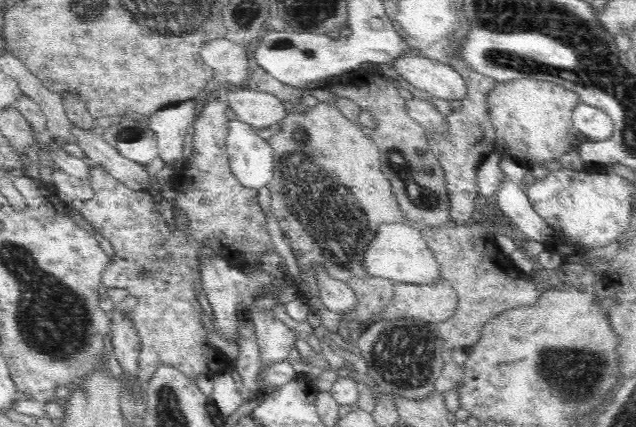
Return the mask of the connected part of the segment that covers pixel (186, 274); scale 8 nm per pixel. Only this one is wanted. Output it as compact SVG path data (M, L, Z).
M217 98L209 99L206 104L203 106L202 111L197 115L197 119L193 122L194 127L194 136L192 141L192 154L189 157L188 170L182 172L182 184L178 184L178 190L176 191L176 198L173 201L173 207L182 210L187 216L189 221L188 228L181 232L178 229L175 232L171 232L165 219L163 219L162 214L159 211L156 211L155 204L153 203L153 196L148 190L132 190L131 188L126 187L119 180L116 180L114 177L110 176L110 173L106 172L101 166L91 167L89 177L87 181L89 182L90 188L94 190L94 196L90 200L84 201L84 206L81 208L80 213L82 216L88 220L90 225L94 229L98 230L106 240L110 240L110 244L113 247L113 257L110 257L110 268L106 268L104 276L101 278L102 284L106 288L125 288L128 290L129 294L136 297L137 303L133 309L131 309L130 317L134 323L135 329L137 330L137 335L139 336L141 347L140 354L138 356L138 367L140 370L138 372L138 381L142 384L145 384L152 378L154 371L160 365L170 365L176 369L180 369L180 372L184 373L186 377L190 377L190 381L196 378L202 372L205 372L208 377L213 378L214 376L223 373L225 370L228 370L232 366L232 363L229 362L228 358L218 349L213 349L213 346L208 344L208 337L206 337L206 331L202 323L200 323L200 313L202 312L202 307L196 299L196 290L201 289L201 280L200 280L200 271L199 271L199 250L202 247L210 247L212 251L216 251L222 259L228 261L229 263L234 264L234 266L250 266L256 265L256 262L260 260L264 251L269 251L274 249L274 243L272 243L272 238L267 230L267 221L266 215L262 212L260 205L258 205L257 190L252 188L246 188L241 185L241 182L232 174L230 170L229 160L227 157L227 148L225 145L225 140L228 136L228 104Z

